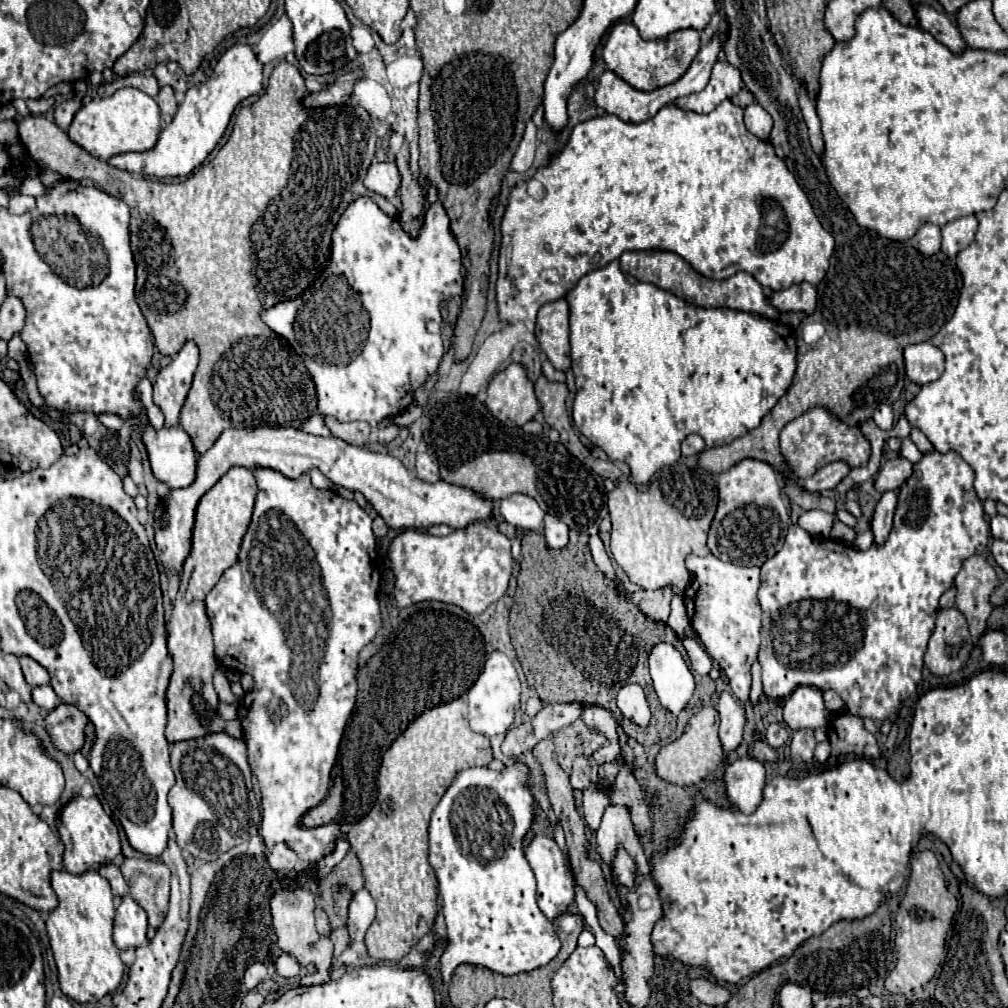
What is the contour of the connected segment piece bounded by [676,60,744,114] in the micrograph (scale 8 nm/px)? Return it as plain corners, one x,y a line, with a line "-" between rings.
718,60
714,64
708,86
700,92
678,98
676,106
684,108
684,110
694,110
698,114
708,114
726,98
732,98
734,94
738,94
742,90
742,86
744,86
744,82
742,82
740,70
732,68
732,64
728,64
726,60

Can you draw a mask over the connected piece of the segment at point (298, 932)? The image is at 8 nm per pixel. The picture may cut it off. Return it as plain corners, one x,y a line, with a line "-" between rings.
278,888
270,898
272,926
276,932
276,942
282,952
290,954
302,966
314,962
316,972
305,975
300,980
301,986
321,985
330,982
329,970
332,966
333,945
328,938
320,938
314,926
314,894
308,888

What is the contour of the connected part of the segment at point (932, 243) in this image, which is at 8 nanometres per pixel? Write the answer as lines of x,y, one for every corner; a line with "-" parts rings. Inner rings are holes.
924,224
912,238
912,246
924,256
932,256
940,252
940,226

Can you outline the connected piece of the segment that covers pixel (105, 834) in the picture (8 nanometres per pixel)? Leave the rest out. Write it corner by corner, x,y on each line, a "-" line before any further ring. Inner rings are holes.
76,796
72,798
60,814
60,822
62,828
60,838
66,846
64,852
64,868
72,874
80,874
80,872
88,872
88,870
100,870
104,864
110,864
116,860
116,856
120,856
120,836
118,836
118,828
112,822
112,818
104,812
100,800
96,796
92,798
84,798
84,796

